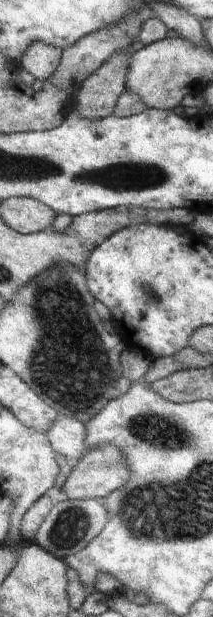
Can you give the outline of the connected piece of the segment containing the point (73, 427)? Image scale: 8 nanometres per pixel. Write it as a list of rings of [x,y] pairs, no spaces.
[[[58,415],[46,437],[54,452],[65,456],[72,463],[87,451],[84,425],[68,416]]]

